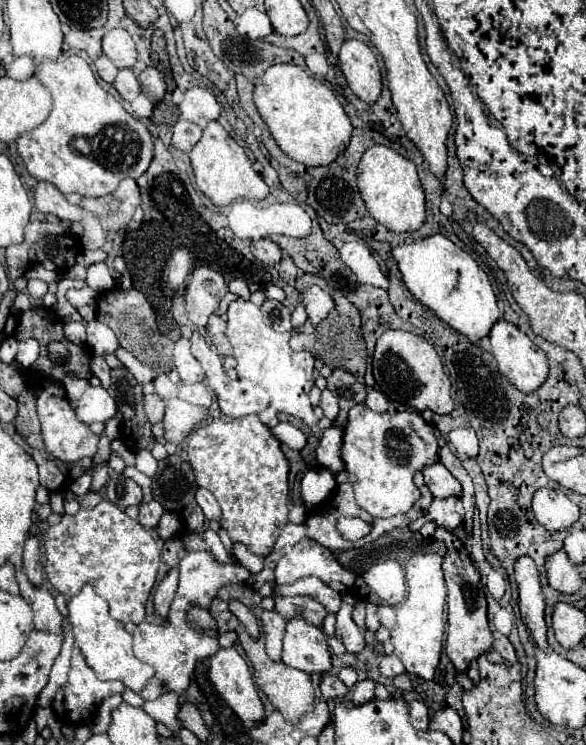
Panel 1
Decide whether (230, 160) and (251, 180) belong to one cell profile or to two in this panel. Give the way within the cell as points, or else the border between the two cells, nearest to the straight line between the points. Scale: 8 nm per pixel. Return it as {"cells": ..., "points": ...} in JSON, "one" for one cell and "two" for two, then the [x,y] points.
{"cells":"one","points":[[244,167]]}

